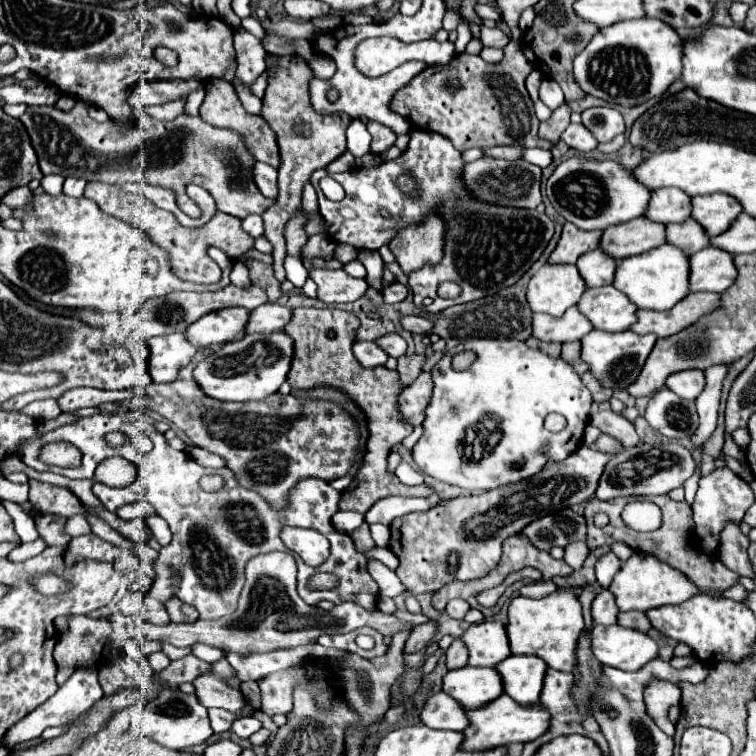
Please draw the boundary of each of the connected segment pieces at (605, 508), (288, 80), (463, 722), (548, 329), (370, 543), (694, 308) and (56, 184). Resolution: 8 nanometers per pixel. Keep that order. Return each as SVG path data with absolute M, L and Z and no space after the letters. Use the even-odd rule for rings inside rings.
M656 496L656 498L650 498L650 502L654 502L654 504L662 510L662 526L660 526L658 530L654 530L654 532L636 532L636 530L632 530L632 528L628 528L628 526L624 524L620 512L624 510L624 506L626 506L630 500L632 500L632 498L614 498L614 500L608 500L608 502L602 502L602 500L598 500L598 498L590 498L590 500L586 502L586 508L584 508L584 518L586 518L586 522L588 522L588 540L586 540L586 544L588 544L590 550L594 550L594 548L598 548L598 546L604 546L604 544L610 546L610 544L614 544L614 542L624 542L624 544L628 544L628 546L630 546L632 550L636 550L636 552L652 554L652 556L660 558L662 562L670 564L672 568L678 568L678 570L684 572L688 578L692 578L692 582L700 588L700 592L706 592L706 594L708 594L710 590L726 590L726 588L730 588L732 584L736 584L738 576L736 576L732 570L724 568L722 562L720 562L716 556L710 558L710 556L704 556L702 552L692 554L690 550L686 550L686 536L690 534L690 530L694 530L692 508L690 508L690 504L688 504L686 500L684 500L684 502L676 502L676 500L672 500L670 496ZM598 512L608 514L608 518L610 518L608 526L598 528L598 526L594 524L594 516L596 516Z
M280 56L276 66L268 68L268 86L266 96L262 98L264 106L260 116L268 122L268 126L276 132L276 142L280 148L280 168L278 168L278 200L272 208L268 208L264 218L264 236L274 246L274 276L279 282L286 279L286 272L282 262L286 258L286 238L284 228L290 218L294 218L302 204L302 188L310 180L310 174L318 168L326 168L332 160L336 160L346 150L346 128L350 126L352 118L348 114L334 112L330 116L316 114L310 104L310 90L308 82L314 78L310 66L298 56Z
M438 692L426 700L426 704L420 712L420 720L428 728L436 728L436 730L462 732L468 726L466 710L462 708L462 704L444 692Z
M576 306L566 310L562 318L552 318L548 314L532 316L532 336L544 342L574 342L592 330L588 318L584 318Z
M366 522L352 534L352 540L354 540L354 544L356 544L356 548L360 552L368 552L368 550L374 548L374 540L370 536L370 530L368 530L368 524Z
M696 292L688 294L688 298L682 298L672 310L666 312L654 312L654 310L638 310L638 322L630 326L636 334L656 334L658 338L672 336L686 326L694 324L696 318L702 314L712 312L720 304L720 296L712 292Z
M50 174L50 176L44 176L42 178L42 188L48 192L48 194L62 194L62 182L64 178L58 176L58 174Z

